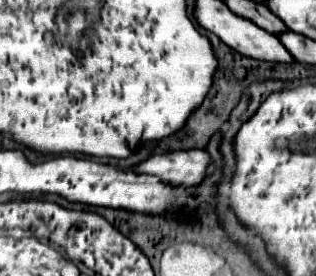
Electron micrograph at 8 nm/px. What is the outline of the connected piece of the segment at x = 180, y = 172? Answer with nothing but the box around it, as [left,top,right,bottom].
[131,149,211,187]

